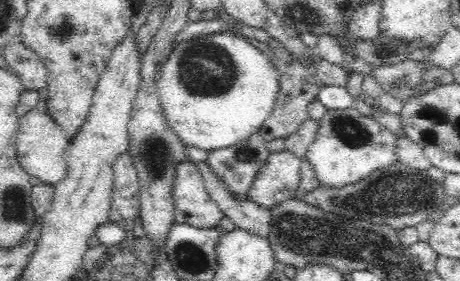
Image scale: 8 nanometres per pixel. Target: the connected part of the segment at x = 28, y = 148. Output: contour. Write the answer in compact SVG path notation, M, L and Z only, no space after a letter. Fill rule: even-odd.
M40 99L32 110L20 117L16 143L18 160L40 183L54 187L64 180L67 174L65 152L70 141L71 138L48 114L46 100Z

